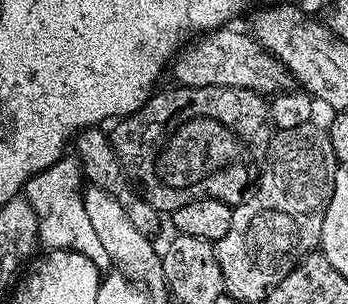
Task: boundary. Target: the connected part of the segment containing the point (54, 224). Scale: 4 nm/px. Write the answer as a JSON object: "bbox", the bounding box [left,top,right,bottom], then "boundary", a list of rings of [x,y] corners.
{"bbox":[23,154,110,270],"boundary":[[[66,154],[51,166],[47,166],[47,170],[34,172],[25,183],[23,196],[29,201],[31,210],[35,210],[37,238],[46,249],[69,249],[86,255],[100,270],[110,267],[107,250],[95,235],[95,229],[87,218],[80,159]]]}

